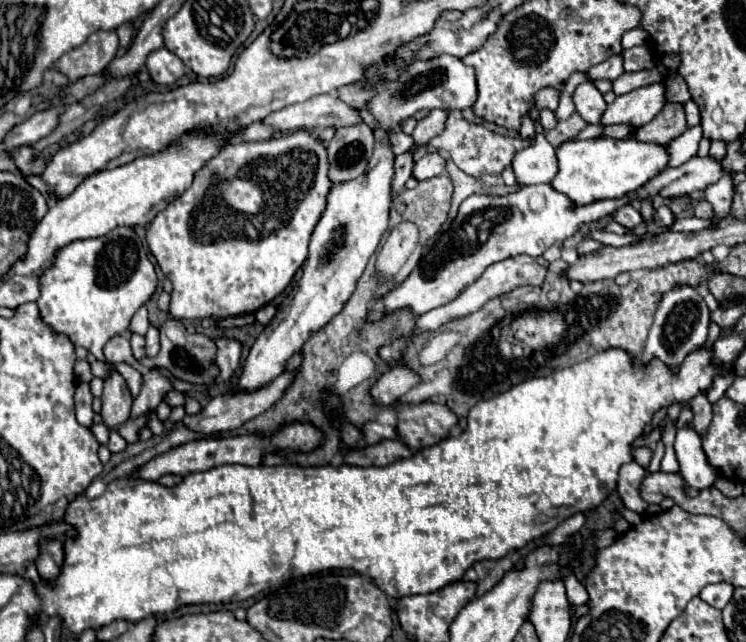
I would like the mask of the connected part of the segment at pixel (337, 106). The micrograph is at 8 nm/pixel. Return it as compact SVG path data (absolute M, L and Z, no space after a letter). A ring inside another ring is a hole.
M319 94L301 104L285 106L277 112L271 112L263 124L271 126L277 132L295 132L295 130L321 130L327 126L351 126L361 122L355 108L347 106L335 94Z

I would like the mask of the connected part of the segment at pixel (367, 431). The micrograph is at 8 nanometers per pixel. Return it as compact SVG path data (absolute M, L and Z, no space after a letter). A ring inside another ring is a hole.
M367 422L363 426L363 436L367 444L377 444L381 440L399 440L399 434L393 426L381 426L379 422Z

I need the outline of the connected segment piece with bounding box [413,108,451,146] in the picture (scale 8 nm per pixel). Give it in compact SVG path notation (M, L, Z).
M449 108L429 110L429 114L419 120L419 124L417 124L415 132L413 132L415 144L417 146L425 146L425 144L429 144L429 140L433 140L435 136L439 136L445 130L449 114L451 114Z

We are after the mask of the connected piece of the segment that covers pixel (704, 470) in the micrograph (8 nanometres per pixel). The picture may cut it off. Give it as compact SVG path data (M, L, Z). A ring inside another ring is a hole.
M681 428L675 438L675 454L679 460L679 474L683 480L695 488L703 490L713 486L717 478L717 470L709 464L703 448L701 448L701 438L693 428Z

